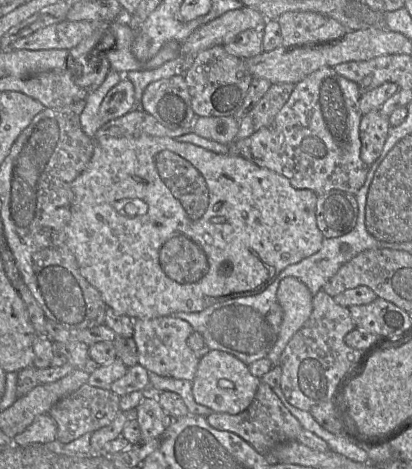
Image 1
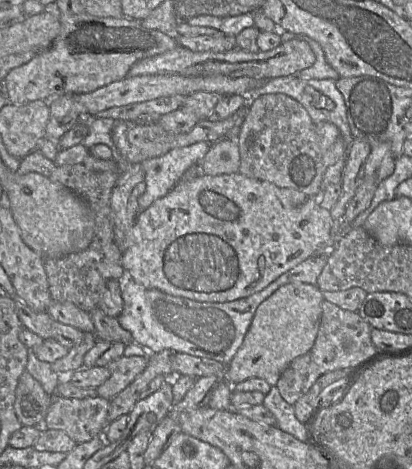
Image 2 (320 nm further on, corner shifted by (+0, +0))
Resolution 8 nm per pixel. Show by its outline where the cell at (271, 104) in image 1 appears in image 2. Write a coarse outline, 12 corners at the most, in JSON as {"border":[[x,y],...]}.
{"border":[[295,99],[250,101],[239,173],[309,196],[325,165]]}

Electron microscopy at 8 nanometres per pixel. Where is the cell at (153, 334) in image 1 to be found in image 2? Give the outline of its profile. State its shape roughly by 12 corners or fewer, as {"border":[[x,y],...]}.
{"border":[[149,355],[122,356],[97,388],[110,401],[144,371]]}

